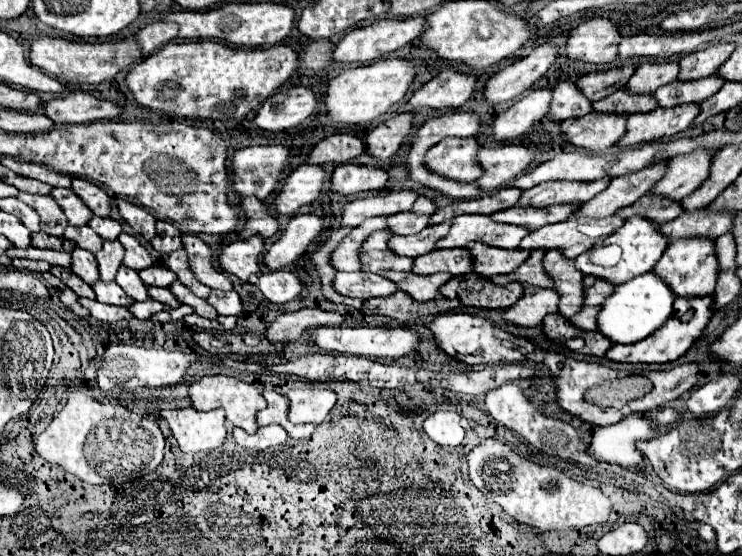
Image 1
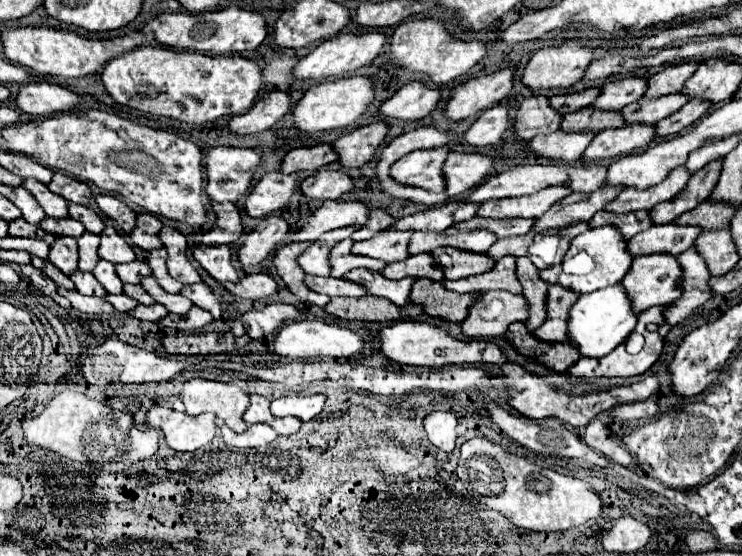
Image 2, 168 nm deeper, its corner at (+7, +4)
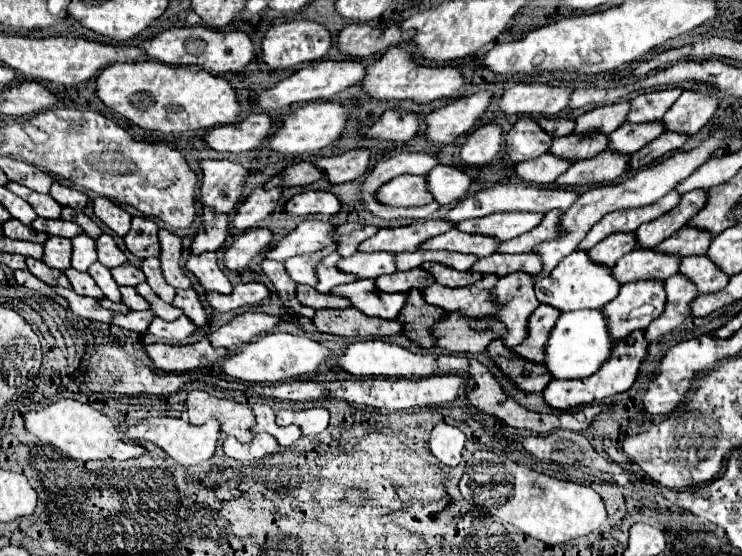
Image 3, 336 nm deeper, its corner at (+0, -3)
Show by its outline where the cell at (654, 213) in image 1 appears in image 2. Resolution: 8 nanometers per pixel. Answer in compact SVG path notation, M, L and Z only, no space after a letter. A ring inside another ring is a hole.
M642 209L638 213L606 213L606 211L598 211L592 219L590 219L590 227L600 227L600 225L616 225L624 239L634 237L640 231L646 231L652 225L650 219L650 211Z

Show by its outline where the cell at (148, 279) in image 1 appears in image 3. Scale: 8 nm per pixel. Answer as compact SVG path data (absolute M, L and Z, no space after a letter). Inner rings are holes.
M123 264L123 266L117 266L111 270L113 274L113 280L119 284L119 286L137 286L139 282L145 280L145 274L133 266L133 264Z

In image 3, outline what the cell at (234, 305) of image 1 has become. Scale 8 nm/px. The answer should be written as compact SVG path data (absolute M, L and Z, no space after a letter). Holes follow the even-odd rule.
M189 288L189 290L177 290L173 306L181 308L187 318L191 318L191 320L195 320L199 324L199 328L207 326L205 308L203 308L203 304L201 304L201 300L199 300L199 296L197 296L197 292L193 288Z

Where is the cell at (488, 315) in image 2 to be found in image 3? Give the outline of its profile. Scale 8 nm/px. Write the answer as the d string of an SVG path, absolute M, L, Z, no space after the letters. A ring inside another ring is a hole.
M457 312L447 314L433 326L433 336L437 340L435 344L451 354L477 354L483 352L491 340L505 334L503 324L499 322L493 322L489 332L473 332L469 328L469 320L471 318L459 316Z

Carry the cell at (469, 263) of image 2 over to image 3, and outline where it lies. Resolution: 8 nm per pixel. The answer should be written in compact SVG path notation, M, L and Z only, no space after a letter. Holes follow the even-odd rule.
M421 264L419 268L425 268L437 284L441 286L447 286L447 288L463 288L463 286L469 286L469 284L475 284L477 280L481 280L483 276L481 274L471 274L471 272L457 272L449 266L443 266L443 264Z

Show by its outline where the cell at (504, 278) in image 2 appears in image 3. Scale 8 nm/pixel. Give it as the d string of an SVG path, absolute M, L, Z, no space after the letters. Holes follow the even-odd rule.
M483 276L477 284L463 288L445 288L441 284L431 284L423 290L423 298L427 304L443 308L447 314L459 312L467 318L487 316L497 312L497 304L491 300L491 290L497 282L497 276Z

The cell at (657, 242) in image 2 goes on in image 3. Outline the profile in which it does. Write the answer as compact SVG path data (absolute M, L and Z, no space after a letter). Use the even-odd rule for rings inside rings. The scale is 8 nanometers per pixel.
M633 250L623 256L613 268L613 276L617 276L619 284L637 282L637 280L667 280L677 272L679 258L671 254L661 254L655 250Z

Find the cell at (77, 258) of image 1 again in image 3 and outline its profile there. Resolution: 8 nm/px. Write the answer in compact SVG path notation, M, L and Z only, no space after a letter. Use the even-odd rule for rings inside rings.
M49 236L43 244L45 252L43 252L43 262L51 268L57 268L61 272L65 272L71 266L71 240L69 238L55 238Z

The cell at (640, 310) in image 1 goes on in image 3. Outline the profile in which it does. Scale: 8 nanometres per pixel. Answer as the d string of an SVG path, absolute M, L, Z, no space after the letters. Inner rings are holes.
M577 310L577 312L565 312L559 316L557 324L553 326L549 340L545 344L545 368L553 380L575 380L575 378L587 378L595 370L601 368L601 364L609 358L611 352L611 338L607 334L607 320L601 314L601 310Z

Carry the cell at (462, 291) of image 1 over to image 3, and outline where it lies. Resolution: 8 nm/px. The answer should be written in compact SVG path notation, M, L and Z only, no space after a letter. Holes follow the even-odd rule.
M409 290L405 306L401 308L397 320L403 324L403 334L415 342L419 348L431 348L435 344L431 336L431 328L439 322L445 312L437 306L425 304L419 290Z

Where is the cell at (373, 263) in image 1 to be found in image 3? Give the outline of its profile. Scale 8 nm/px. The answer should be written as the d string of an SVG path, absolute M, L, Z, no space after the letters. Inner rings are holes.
M333 252L333 254L325 256L321 262L317 262L317 268L315 268L315 272L317 272L317 280L319 280L317 286L315 286L317 292L327 294L333 286L339 286L339 284L347 284L347 282L357 280L355 276L345 274L345 272L341 272L341 270L335 268L335 264L337 264L339 258L341 258L341 256L339 256L337 252Z

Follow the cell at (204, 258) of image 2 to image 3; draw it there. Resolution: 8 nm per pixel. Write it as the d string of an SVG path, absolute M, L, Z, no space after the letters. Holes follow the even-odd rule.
M203 252L197 256L191 256L185 264L185 268L199 280L199 284L207 292L219 292L219 294L229 294L233 290L231 282L227 276L221 272L217 264L217 254L215 252Z

